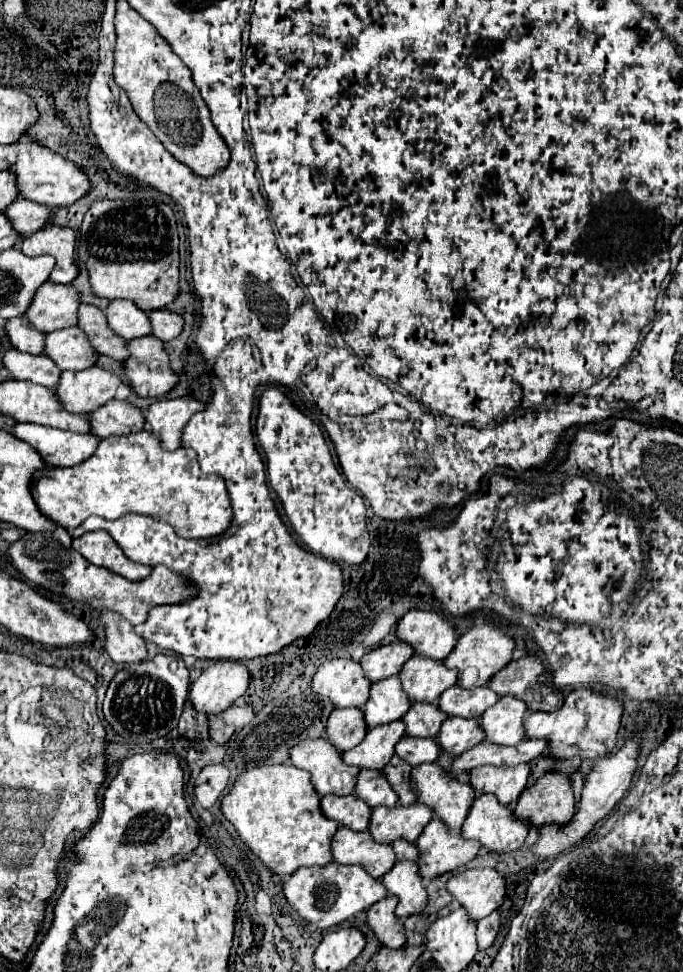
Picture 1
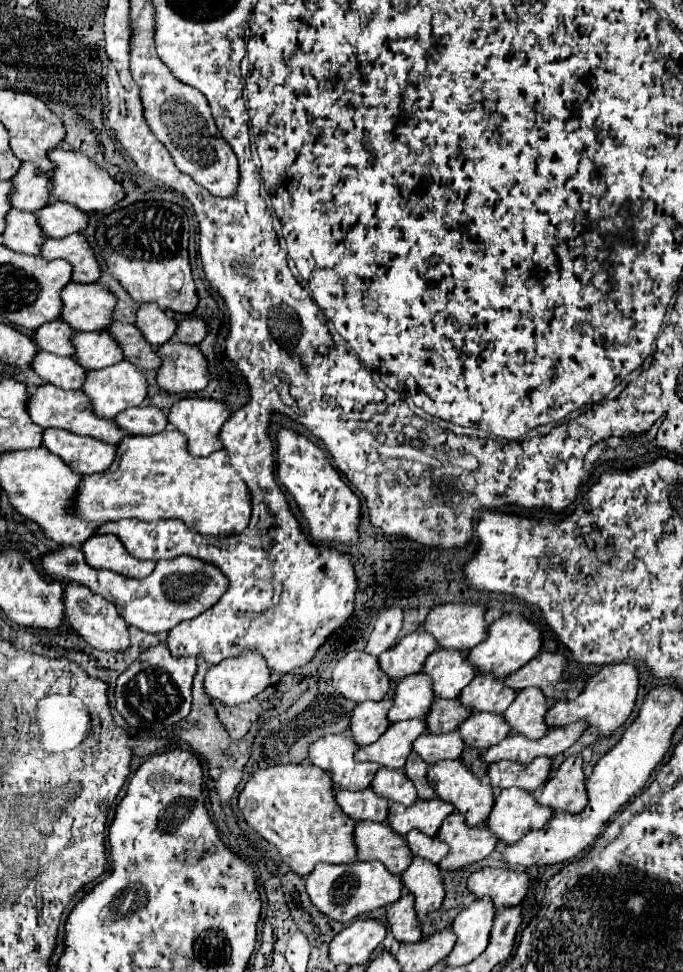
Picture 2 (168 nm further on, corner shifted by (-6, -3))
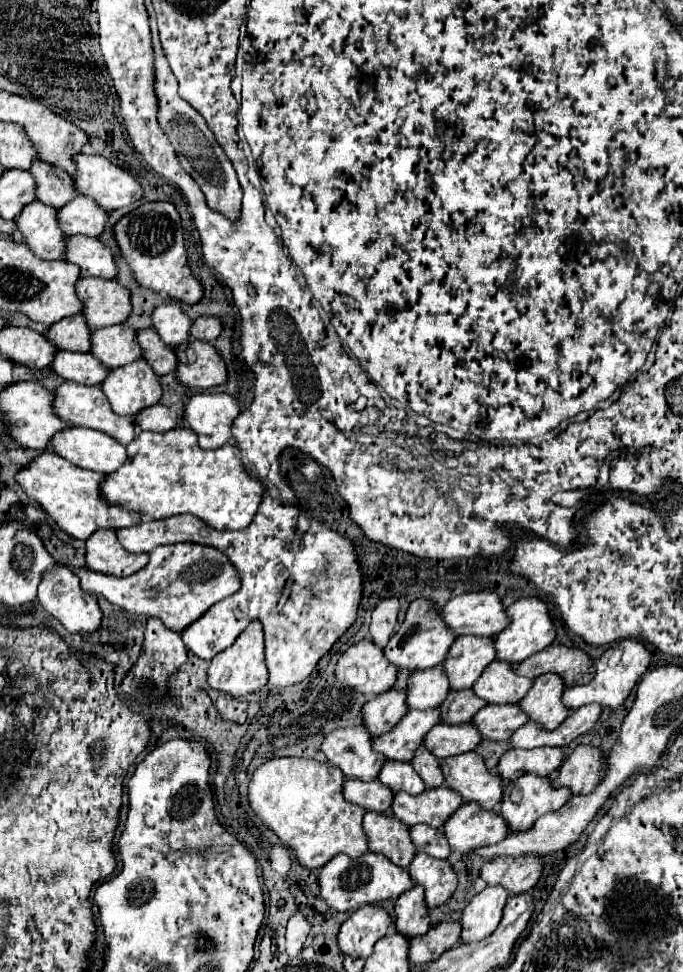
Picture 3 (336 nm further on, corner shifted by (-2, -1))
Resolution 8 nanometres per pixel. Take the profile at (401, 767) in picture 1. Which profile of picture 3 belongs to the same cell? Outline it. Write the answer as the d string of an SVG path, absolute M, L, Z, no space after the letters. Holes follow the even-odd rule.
M420 746L416 750L412 766L422 776L422 780L426 782L426 788L438 788L438 786L442 786L444 776L440 774L440 760L432 752L424 750L424 746Z

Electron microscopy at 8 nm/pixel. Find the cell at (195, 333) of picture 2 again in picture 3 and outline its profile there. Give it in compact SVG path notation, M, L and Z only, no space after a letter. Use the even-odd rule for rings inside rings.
M200 316L194 320L192 324L192 334L190 340L204 340L204 342L212 342L220 336L222 332L222 320L220 318L212 318L212 316Z

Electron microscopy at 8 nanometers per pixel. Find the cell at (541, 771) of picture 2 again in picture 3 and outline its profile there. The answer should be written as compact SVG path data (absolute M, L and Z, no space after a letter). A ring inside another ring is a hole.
M544 746L544 748L532 748L532 750L520 750L510 748L498 764L500 776L504 780L516 780L522 774L538 774L538 776L550 776L554 770L560 768L564 760L564 750L558 746Z

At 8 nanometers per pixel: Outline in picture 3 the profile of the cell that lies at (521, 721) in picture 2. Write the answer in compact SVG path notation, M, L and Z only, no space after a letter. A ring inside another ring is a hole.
M542 674L534 680L534 686L522 698L520 706L530 716L530 720L544 724L546 730L554 730L566 720L570 712L570 708L566 708L562 702L564 688L566 686L558 674Z

